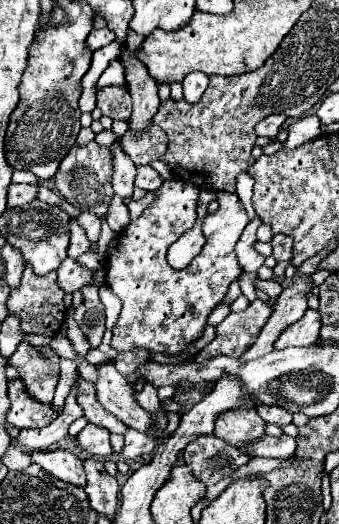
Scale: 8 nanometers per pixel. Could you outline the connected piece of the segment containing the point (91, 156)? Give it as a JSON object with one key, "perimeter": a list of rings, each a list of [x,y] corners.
{"perimeter":[[[90,142],[86,146],[76,144],[70,148],[66,158],[60,162],[60,168],[58,168],[58,174],[54,176],[54,182],[56,182],[58,194],[64,200],[78,206],[80,210],[88,210],[96,216],[102,216],[102,214],[106,214],[110,198],[114,194],[112,184],[110,184],[112,172],[114,170],[112,170],[112,160],[110,160],[110,148],[98,146],[96,142]]]}

